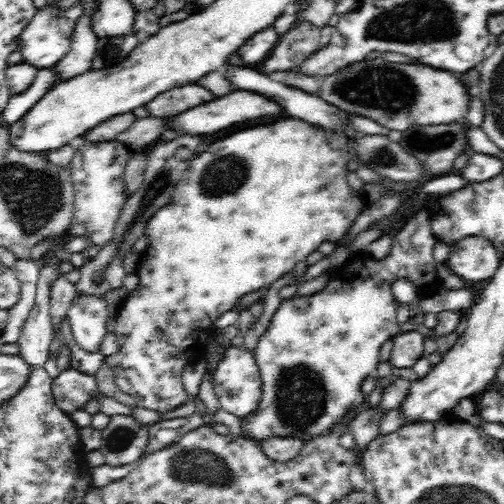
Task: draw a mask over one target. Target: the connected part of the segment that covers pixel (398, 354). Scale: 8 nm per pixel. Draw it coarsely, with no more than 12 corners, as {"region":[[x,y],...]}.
{"region":[[398,333],[387,362],[411,368],[423,356],[424,335]]}

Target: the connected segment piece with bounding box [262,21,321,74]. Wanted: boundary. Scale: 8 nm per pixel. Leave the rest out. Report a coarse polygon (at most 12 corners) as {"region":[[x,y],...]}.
{"region":[[319,28],[283,34],[262,72],[291,71],[319,49]]}

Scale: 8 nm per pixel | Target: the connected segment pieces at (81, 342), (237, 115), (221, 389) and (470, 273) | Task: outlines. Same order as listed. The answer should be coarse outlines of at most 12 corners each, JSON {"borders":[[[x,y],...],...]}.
{"borders":[[[76,291],[66,318],[78,348],[99,352],[109,314]],[[248,90],[192,108],[170,129],[210,134],[236,122],[286,114]],[[230,344],[213,374],[221,408],[241,419],[262,402],[253,351]],[[491,240],[449,245],[444,265],[462,279],[492,278],[501,260]]]}

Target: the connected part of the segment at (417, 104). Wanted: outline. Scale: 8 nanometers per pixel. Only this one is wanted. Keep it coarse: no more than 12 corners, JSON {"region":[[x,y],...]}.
{"region":[[384,58],[344,65],[317,95],[390,131],[458,122],[460,76]]}

